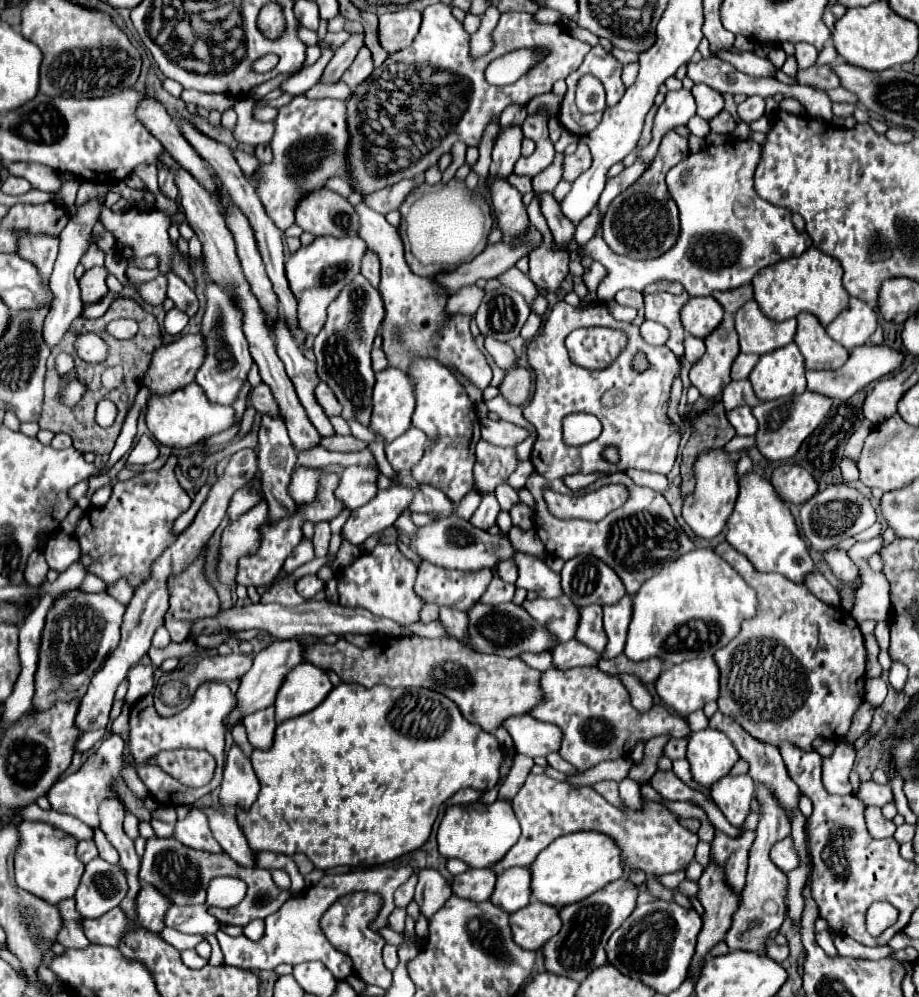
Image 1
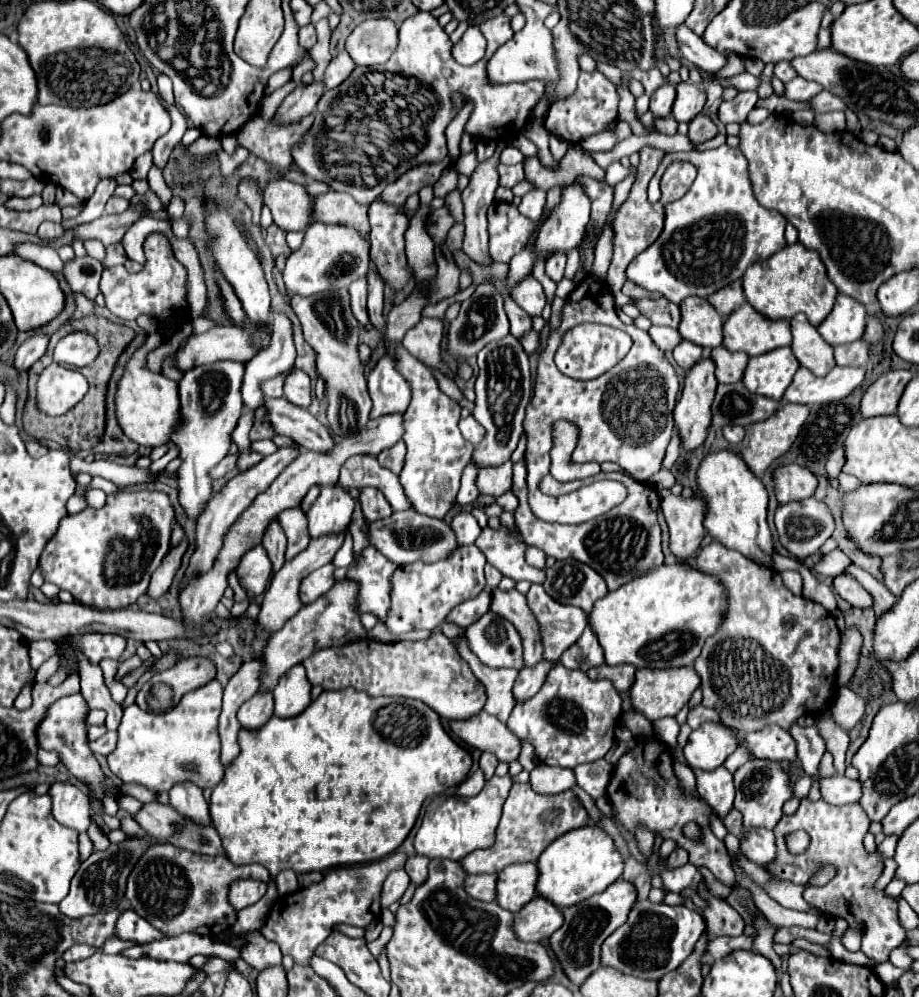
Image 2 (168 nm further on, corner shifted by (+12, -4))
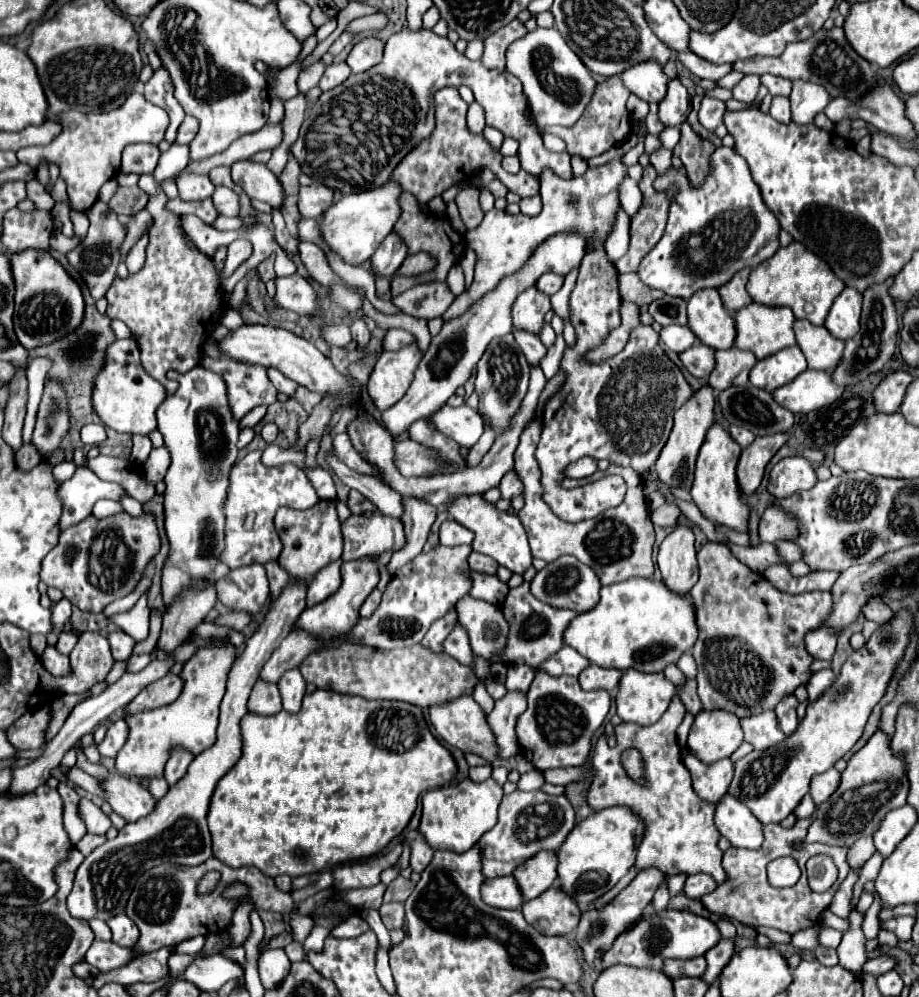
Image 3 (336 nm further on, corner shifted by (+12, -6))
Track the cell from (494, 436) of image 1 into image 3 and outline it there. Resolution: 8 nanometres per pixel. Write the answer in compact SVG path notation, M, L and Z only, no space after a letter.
M467 405L461 407L441 407L431 417L431 423L445 437L457 441L463 447L473 447L483 435L483 421L479 413Z

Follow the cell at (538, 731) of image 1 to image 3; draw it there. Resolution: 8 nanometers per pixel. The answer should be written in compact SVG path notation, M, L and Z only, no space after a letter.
M471 695L457 697L449 703L431 705L429 707L429 721L433 723L439 737L445 739L449 745L453 745L461 751L471 751L471 753L487 759L489 763L493 763L493 733L489 731L483 709L475 703L475 699Z

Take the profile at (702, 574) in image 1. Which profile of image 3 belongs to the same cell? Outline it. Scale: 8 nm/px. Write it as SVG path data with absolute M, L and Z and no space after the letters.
M627 579L625 583L601 587L599 603L581 615L577 615L563 631L565 645L579 651L589 663L599 667L613 667L619 671L637 669L645 673L663 671L665 665L677 663L677 659L693 649L697 639L697 623L693 621L693 601L683 595L673 595L661 581L653 579Z

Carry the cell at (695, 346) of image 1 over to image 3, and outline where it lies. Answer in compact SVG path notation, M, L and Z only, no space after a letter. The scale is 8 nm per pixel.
M699 341L683 351L679 357L693 377L707 377L715 369L715 351Z

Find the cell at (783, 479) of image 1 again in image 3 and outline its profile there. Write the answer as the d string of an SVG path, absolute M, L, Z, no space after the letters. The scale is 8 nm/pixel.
M801 455L781 459L769 473L769 493L777 495L779 499L809 489L815 483L817 483L815 469Z

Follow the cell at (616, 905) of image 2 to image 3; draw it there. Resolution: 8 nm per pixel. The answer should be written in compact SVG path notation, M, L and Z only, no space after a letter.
M647 867L647 869L641 869L637 873L637 877L615 897L615 901L611 901L603 911L583 911L583 917L581 917L581 923L575 931L575 943L579 945L579 949L583 951L585 955L585 961L587 963L593 963L597 959L597 951L607 951L611 949L613 941L631 925L635 923L643 909L653 901L653 893L657 891L659 885L663 885L667 877L663 875L663 871L659 871L657 867Z

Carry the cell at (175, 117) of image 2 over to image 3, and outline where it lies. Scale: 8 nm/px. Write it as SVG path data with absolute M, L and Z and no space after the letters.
M161 65L153 77L145 83L143 87L143 95L145 99L149 99L151 103L163 107L169 115L169 127L167 127L167 133L165 133L165 139L169 143L173 143L175 139L175 133L177 133L177 127L181 125L181 119L185 117L185 111L181 107L181 103L175 99L173 95L173 83L171 83L171 75L169 71L165 69L165 65Z

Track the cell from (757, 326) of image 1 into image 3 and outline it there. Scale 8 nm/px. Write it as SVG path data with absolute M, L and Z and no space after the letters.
M751 303L735 315L735 347L753 351L757 359L769 357L783 347L795 345L795 315L789 307L767 307Z

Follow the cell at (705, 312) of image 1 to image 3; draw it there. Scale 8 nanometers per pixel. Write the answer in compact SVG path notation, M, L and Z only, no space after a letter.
M701 289L689 299L689 329L711 349L729 349L735 343L735 319L725 309L717 289Z

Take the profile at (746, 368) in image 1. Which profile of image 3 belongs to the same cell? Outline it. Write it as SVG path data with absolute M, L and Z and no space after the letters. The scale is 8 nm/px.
M737 347L717 351L717 365L709 375L709 385L715 391L723 391L731 385L745 385L749 381L749 373L757 363L757 357L751 351L743 351Z

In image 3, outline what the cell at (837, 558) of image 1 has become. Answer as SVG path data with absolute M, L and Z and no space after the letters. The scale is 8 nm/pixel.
M871 599L867 605L865 605L865 611L863 611L865 619L869 621L875 621L879 625L885 625L893 619L893 611L889 609L887 603L883 603L881 599Z

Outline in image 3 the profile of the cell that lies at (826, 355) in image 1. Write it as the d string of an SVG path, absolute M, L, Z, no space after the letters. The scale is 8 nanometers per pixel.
M795 321L795 335L797 345L807 357L811 369L831 371L841 355L843 355L843 341L833 337L825 327L817 327L809 321Z

